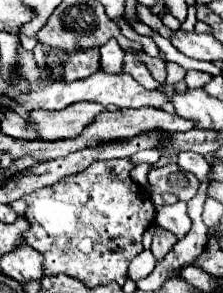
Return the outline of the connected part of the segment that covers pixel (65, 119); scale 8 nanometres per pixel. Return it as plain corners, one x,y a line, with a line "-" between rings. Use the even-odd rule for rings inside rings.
73,103
61,111
39,109
31,117
31,125
39,131
41,139
57,141
67,137
77,137
101,111
117,111
114,105
103,106
99,103

